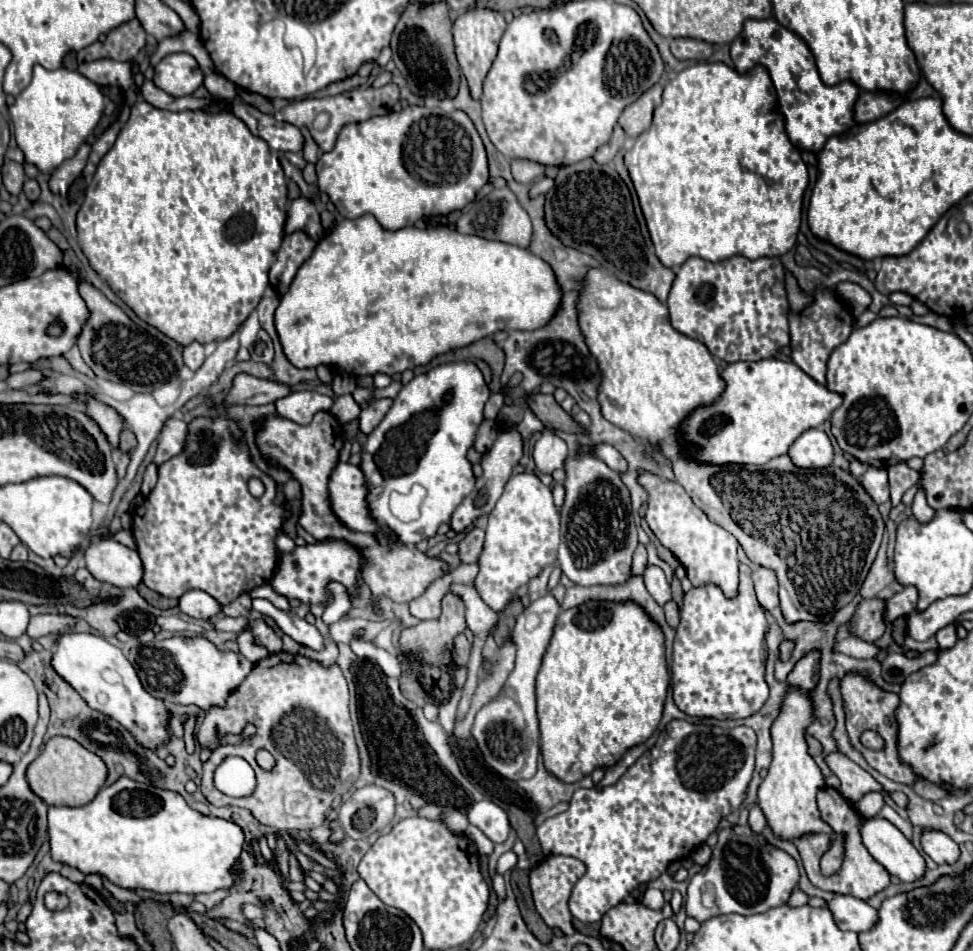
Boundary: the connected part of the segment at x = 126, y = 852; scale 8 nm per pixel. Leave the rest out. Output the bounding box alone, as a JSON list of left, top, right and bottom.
[48,776,244,894]

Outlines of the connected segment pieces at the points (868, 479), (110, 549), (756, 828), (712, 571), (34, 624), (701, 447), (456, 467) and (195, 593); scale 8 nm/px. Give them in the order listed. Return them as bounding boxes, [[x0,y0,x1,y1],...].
[[860,466,890,504],[86,540,142,588],[748,806,766,832],[640,474,740,596],[28,614,78,640],[678,358,842,464],[360,362,490,546],[178,590,220,620]]

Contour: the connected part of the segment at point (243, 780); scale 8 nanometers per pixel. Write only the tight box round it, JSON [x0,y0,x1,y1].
[216,758,256,796]

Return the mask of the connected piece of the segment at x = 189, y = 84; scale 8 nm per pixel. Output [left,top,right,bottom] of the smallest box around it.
[154,52,202,96]

